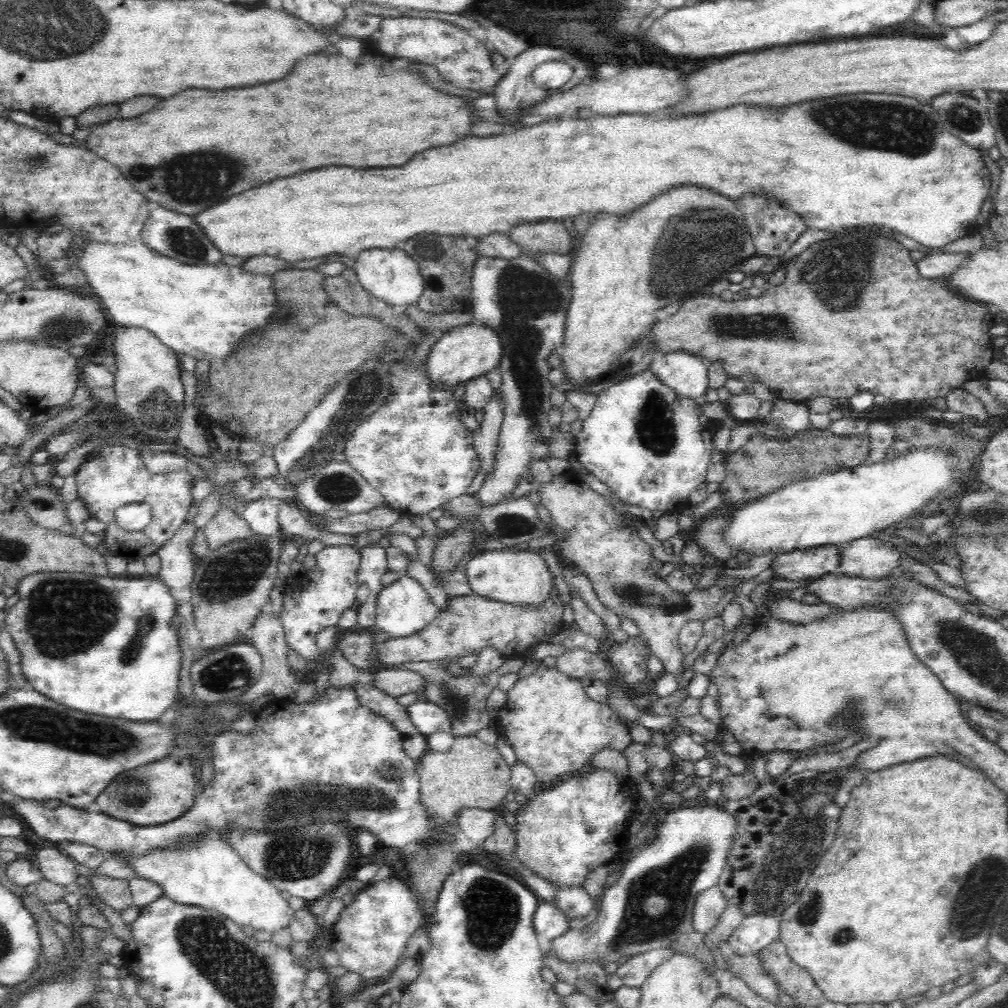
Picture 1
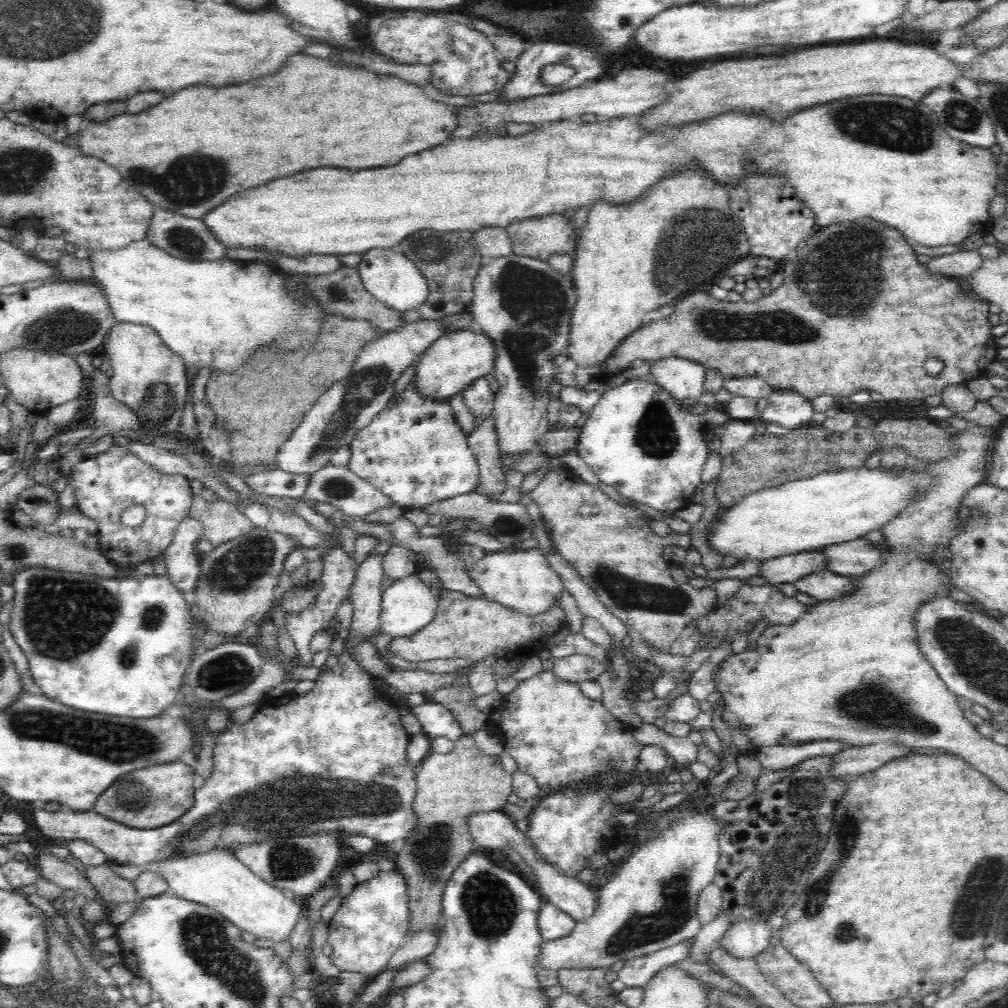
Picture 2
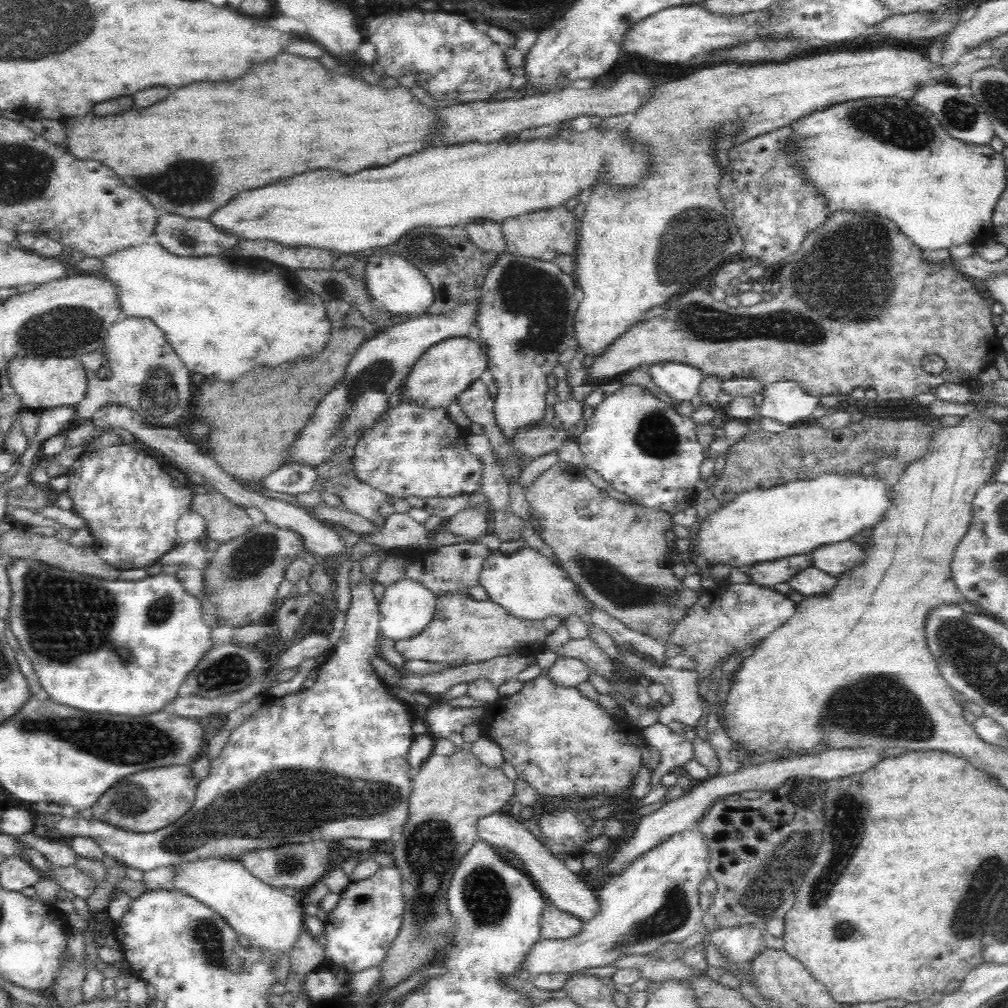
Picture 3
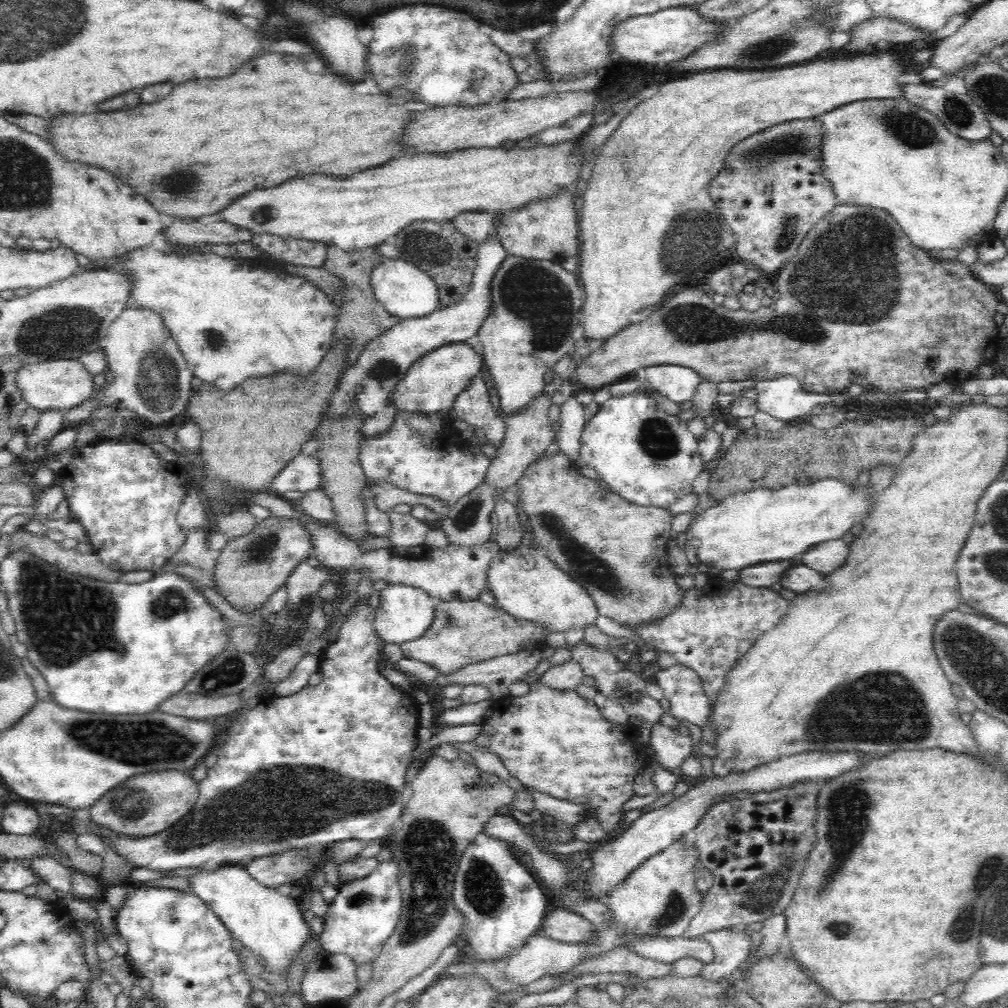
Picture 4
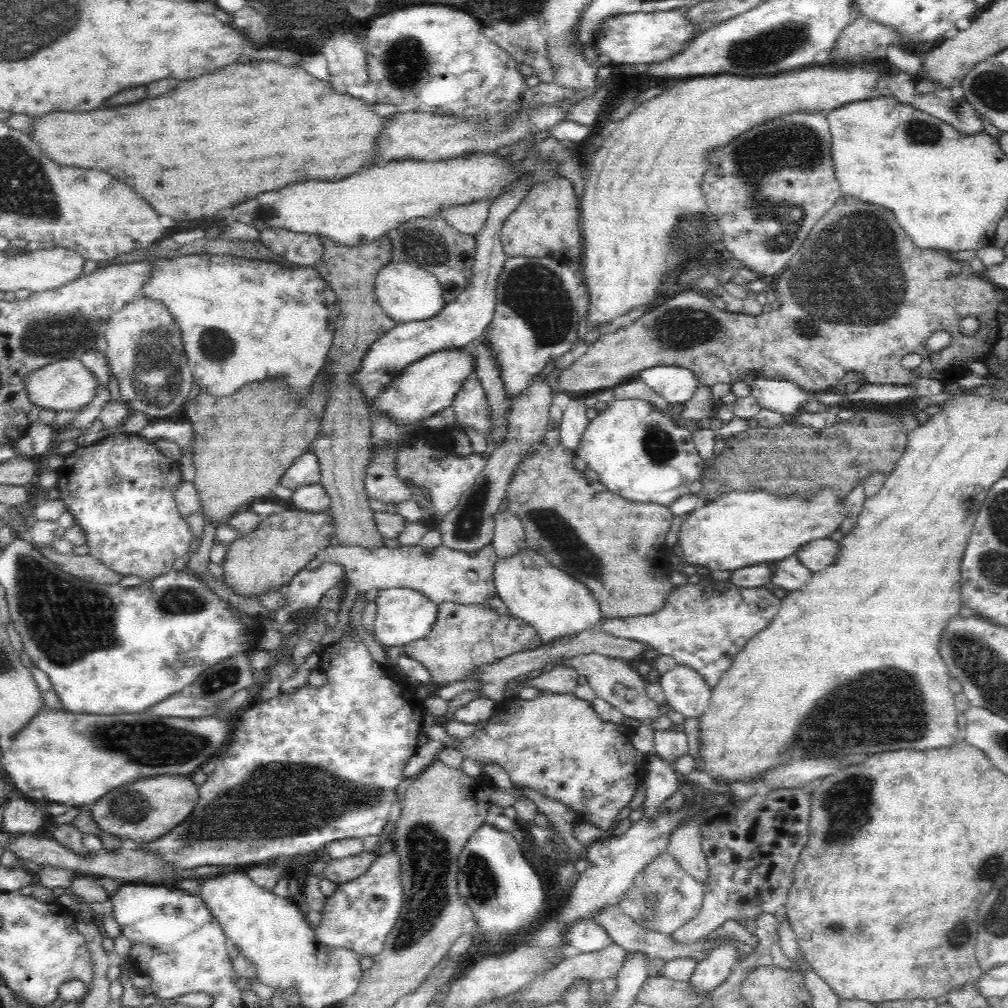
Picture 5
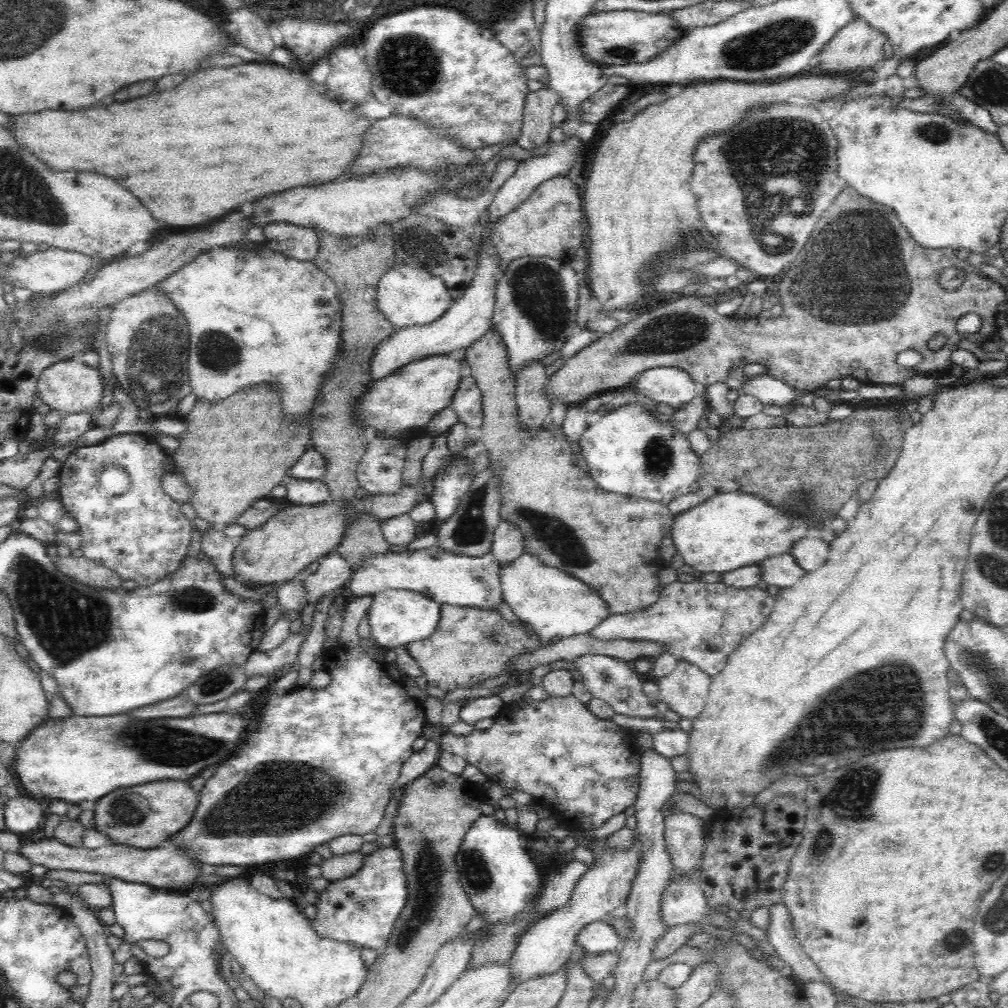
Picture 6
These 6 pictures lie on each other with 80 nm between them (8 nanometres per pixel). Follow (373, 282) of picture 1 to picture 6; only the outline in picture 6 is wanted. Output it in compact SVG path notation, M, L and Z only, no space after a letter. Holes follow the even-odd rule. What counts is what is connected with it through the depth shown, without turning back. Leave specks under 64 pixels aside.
M396 265L385 272L377 284L376 308L390 324L396 328L410 328L413 326L424 326L438 320L449 308L456 298L452 298L449 288L444 281L431 272L421 268L408 265Z

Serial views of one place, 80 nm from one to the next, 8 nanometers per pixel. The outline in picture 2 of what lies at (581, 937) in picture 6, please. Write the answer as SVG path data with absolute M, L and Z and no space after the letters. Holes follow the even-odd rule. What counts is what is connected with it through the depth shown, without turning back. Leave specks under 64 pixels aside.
M544 901L538 915L538 928L543 942L568 936L576 925L577 920L557 909L553 904Z

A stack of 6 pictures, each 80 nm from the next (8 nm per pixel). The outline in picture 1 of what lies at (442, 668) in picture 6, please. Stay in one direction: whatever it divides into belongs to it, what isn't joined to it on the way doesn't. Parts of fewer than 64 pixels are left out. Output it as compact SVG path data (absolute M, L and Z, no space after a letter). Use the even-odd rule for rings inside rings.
M557 588L540 608L502 604L476 594L448 597L447 601L448 606L440 609L436 619L421 632L375 644L376 661L402 667L406 663L451 660L478 654L486 647L494 647L505 659L524 660L534 645L548 643L564 630L562 618L565 606L558 596Z

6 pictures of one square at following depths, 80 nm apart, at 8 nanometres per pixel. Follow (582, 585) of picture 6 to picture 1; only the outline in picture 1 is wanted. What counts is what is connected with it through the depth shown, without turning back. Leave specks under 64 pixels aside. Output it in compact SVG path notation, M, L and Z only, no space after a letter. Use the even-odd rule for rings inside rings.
M526 547L485 551L467 564L466 578L476 595L502 604L540 608L556 588L554 576L538 551Z

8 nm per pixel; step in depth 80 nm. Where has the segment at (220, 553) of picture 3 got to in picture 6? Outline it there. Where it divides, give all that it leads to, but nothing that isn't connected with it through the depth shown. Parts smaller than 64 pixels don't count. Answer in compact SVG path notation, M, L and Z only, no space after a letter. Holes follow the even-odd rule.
M418 480L414 484L406 484L400 482L398 492L392 494L368 494L365 498L350 498L350 500L326 500L322 504L302 504L286 507L276 513L259 526L256 530L246 533L241 540L241 543L236 547L233 556L233 567L237 578L242 581L243 585L248 586L248 583L254 585L270 584L270 582L283 583L292 580L297 575L303 575L304 569L312 562L319 561L328 556L332 552L336 552L337 546L343 541L349 526L362 515L370 515L376 521L382 524L388 519L409 514L409 512L420 504L420 502L430 498L431 493L426 493L426 486Z

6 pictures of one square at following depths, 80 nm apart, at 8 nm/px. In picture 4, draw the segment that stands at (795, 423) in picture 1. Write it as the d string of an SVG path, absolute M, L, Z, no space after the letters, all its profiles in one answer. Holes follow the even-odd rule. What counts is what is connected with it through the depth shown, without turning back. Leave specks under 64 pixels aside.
M794 376L760 380L755 382L753 390L759 410L787 424L802 422L818 404L832 409L832 404L828 404L831 396L804 391Z

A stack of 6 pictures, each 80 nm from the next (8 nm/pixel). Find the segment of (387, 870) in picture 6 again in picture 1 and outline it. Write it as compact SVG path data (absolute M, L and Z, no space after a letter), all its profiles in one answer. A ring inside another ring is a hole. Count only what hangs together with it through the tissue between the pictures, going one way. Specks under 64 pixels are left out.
M390 875L384 880L366 883L364 888L354 894L352 902L344 906L336 922L330 926L332 932L329 943L330 947L338 953L338 964L346 968L346 972L356 972L368 985L373 985L396 966L400 952L404 950L408 938L418 927L420 927L420 913L416 907L414 893L404 879Z

